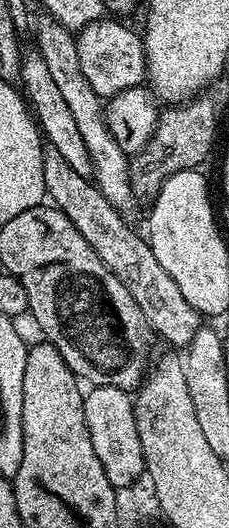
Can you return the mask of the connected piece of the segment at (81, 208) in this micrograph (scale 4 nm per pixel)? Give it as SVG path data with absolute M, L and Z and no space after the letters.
M43 145L42 167L46 198L62 210L64 216L72 220L72 224L76 224L76 232L80 232L80 236L84 236L84 240L92 244L96 256L100 256L100 260L104 260L104 264L108 264L108 268L118 277L120 284L124 284L124 288L132 292L132 300L140 304L140 312L144 312L155 335L161 341L163 338L170 348L189 346L192 336L203 329L203 315L198 314L196 308L188 304L188 300L184 300L176 280L172 280L172 276L168 276L168 272L160 268L156 252L152 252L149 241L143 235L141 238L126 223L129 221L120 212L116 212L116 208L108 204L108 200L104 200L93 181L87 175L76 172L76 168L72 168L72 164L68 164L68 160L64 160L64 156L60 156L54 146Z

